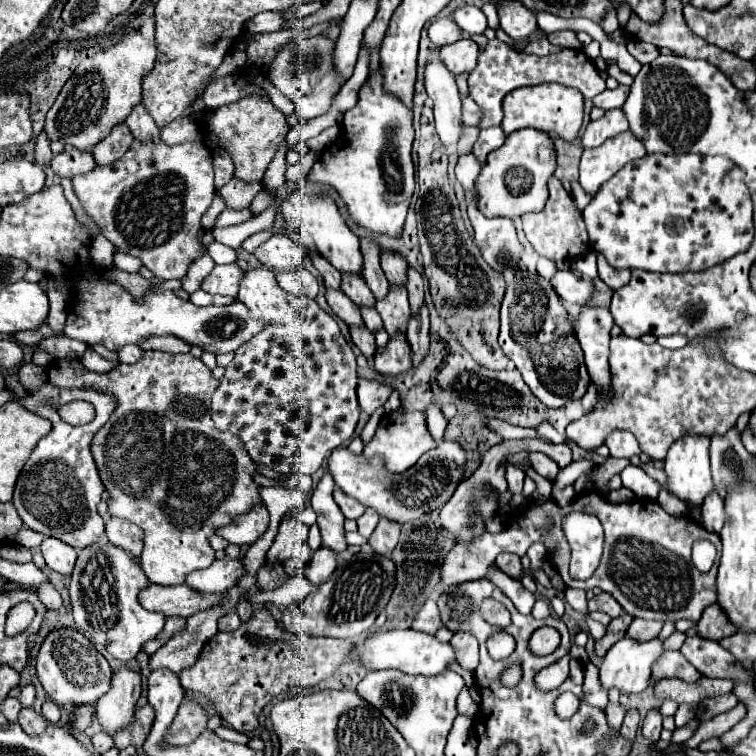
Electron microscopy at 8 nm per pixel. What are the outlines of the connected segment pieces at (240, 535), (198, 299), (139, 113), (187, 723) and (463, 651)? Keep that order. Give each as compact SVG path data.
M257 505L249 513L233 519L233 523L217 529L217 535L221 535L233 545L251 545L267 531L267 527L269 527L269 513L263 505Z
M199 289L199 291L191 293L191 295L189 295L189 299L191 299L195 305L229 305L229 303L233 303L233 299L231 299L231 297L211 295L211 293L203 291L203 289Z
M137 105L133 109L133 115L127 117L125 125L131 129L133 137L137 141L143 141L143 143L161 143L161 135L159 135L159 127L155 125L153 117L145 111L143 105Z
M183 699L163 745L187 745L193 739L197 739L197 735L201 735L201 731L205 729L207 729L207 713L203 711L203 707L189 699Z
M455 633L451 639L451 645L457 651L457 663L467 669L467 671L475 671L477 663L479 663L479 643L473 635L469 633Z

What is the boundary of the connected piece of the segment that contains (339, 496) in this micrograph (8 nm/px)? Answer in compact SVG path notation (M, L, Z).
M335 489L333 497L335 497L335 503L339 505L341 513L343 513L347 519L359 519L359 517L363 515L365 507L363 507L359 501L355 501L355 499L351 499L349 495L345 495L341 489Z

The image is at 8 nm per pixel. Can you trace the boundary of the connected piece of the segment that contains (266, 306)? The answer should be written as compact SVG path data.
M267 267L245 273L237 299L247 305L249 315L265 323L265 329L251 341L243 343L225 369L221 385L213 393L211 417L215 421L215 427L219 431L237 435L245 443L247 453L255 463L261 463L285 475L295 471L313 475L315 471L319 471L325 457L333 449L345 445L351 439L359 421L359 403L355 395L355 355L341 335L335 319L327 315L315 303L315 299L293 295L281 289L275 273Z

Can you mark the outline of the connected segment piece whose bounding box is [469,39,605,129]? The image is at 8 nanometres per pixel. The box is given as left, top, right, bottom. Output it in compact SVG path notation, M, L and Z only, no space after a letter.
M499 39L489 41L485 51L481 51L481 55L479 55L477 67L469 73L469 95L483 109L483 119L481 119L479 127L485 129L485 127L501 123L501 119L503 119L501 101L509 91L523 87L523 85L541 85L547 81L579 89L585 99L593 99L595 95L605 91L605 81L599 77L597 67L583 51L563 49L559 53L553 53L547 57L537 57L537 55L519 53L511 45L507 45Z

